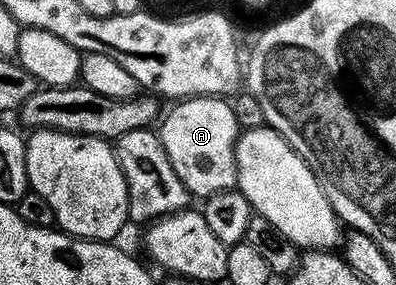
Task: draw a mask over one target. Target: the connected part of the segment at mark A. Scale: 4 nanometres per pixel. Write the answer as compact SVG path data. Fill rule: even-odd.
M193 95L191 99L182 99L168 116L163 116L158 127L162 141L162 149L166 149L166 157L170 157L170 165L174 165L174 173L182 177L182 185L186 185L189 196L207 197L214 193L230 191L236 187L236 138L242 128L234 117L234 109L227 98L214 95Z

